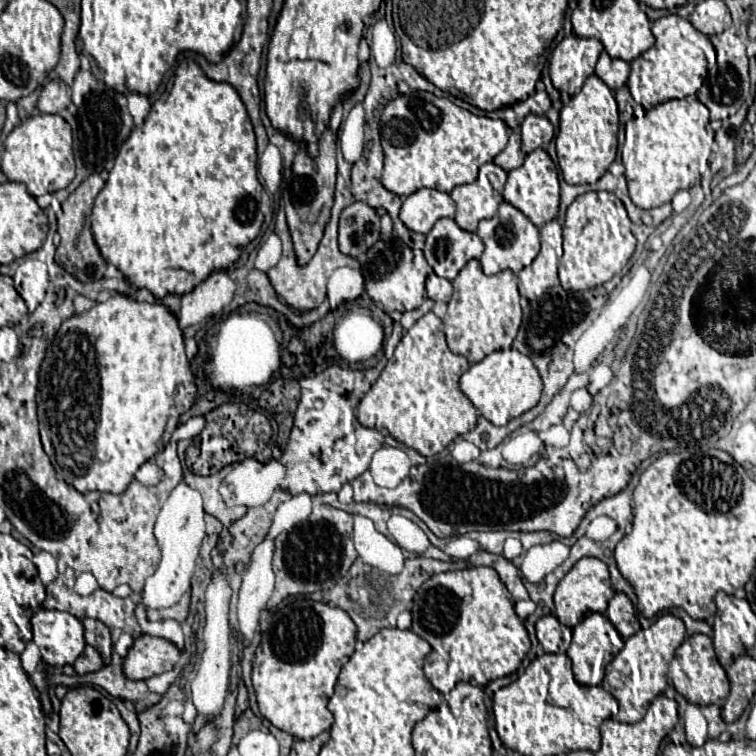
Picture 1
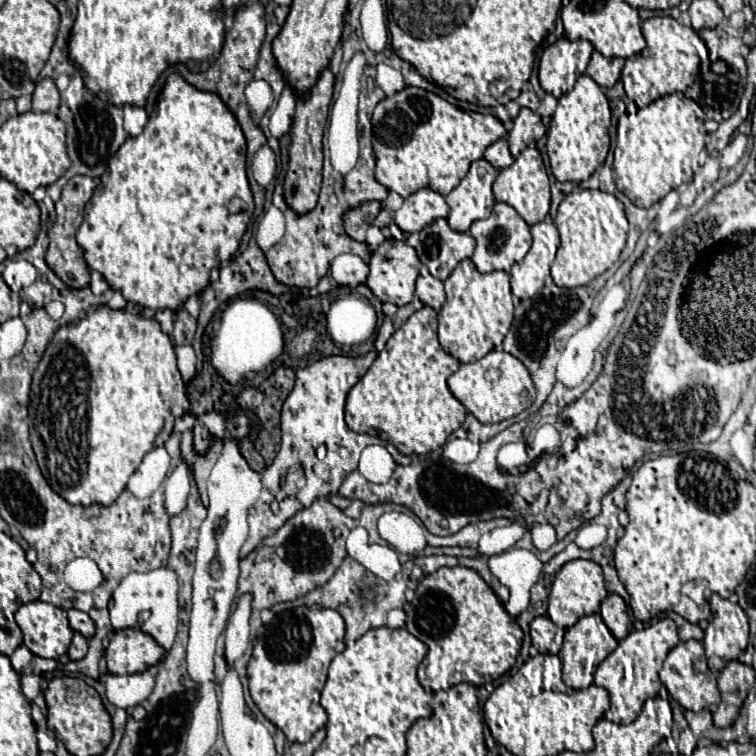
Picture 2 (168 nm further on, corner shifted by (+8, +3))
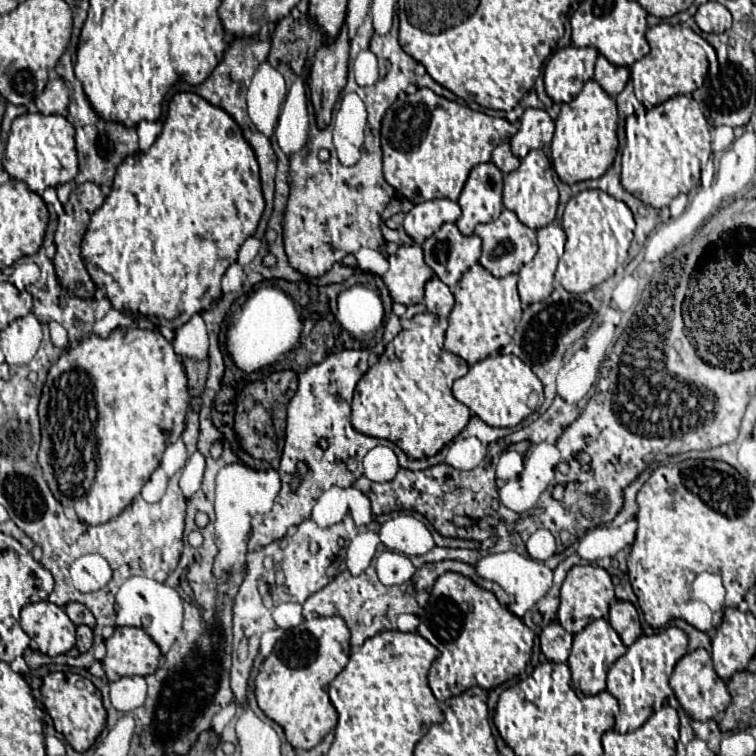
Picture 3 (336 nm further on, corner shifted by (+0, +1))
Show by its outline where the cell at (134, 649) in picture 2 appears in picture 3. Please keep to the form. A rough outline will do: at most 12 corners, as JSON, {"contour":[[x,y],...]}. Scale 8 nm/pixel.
{"contour":[[116,627],[102,663],[108,681],[152,675],[160,647],[140,627]]}

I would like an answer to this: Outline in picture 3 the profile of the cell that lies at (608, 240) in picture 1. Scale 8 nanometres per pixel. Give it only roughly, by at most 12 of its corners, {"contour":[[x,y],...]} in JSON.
{"contour":[[598,189],[568,201],[557,281],[586,293],[612,277],[636,223]]}

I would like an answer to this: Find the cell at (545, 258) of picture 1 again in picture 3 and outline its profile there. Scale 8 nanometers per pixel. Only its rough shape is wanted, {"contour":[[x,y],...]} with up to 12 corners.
{"contour":[[559,224],[538,229],[538,253],[518,273],[523,306],[552,293],[565,243]]}

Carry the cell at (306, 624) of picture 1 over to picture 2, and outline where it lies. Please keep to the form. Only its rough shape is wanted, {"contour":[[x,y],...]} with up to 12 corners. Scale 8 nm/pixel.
{"contour":[[332,609],[274,615],[248,687],[290,743],[328,721],[320,691],[344,651]]}

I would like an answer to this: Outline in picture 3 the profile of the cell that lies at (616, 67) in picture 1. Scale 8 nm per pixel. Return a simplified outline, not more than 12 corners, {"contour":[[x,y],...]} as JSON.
{"contour":[[598,57],[594,79],[608,95],[618,95],[630,71]]}

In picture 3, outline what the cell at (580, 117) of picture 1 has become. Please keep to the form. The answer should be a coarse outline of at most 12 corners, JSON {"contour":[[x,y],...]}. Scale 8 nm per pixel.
{"contour":[[594,79],[562,105],[550,159],[598,179],[618,149],[617,106]]}

